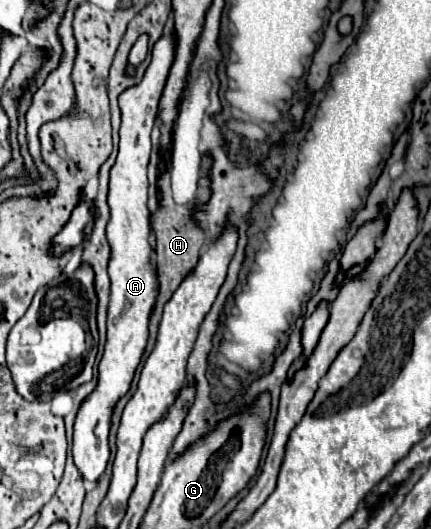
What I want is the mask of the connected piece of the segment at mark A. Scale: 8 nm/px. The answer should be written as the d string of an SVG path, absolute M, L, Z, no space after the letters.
M162 36L152 50L152 62L140 84L120 94L120 144L114 166L110 168L108 206L110 220L106 226L106 238L110 244L108 274L112 280L110 306L108 306L108 332L104 354L98 364L98 384L82 400L74 420L74 464L88 482L96 482L110 458L108 430L114 406L130 390L130 382L140 364L142 352L148 340L148 320L158 294L158 278L150 266L150 222L148 222L148 162L152 154L152 126L158 112L158 100L168 78L170 64L174 60L174 36Z

